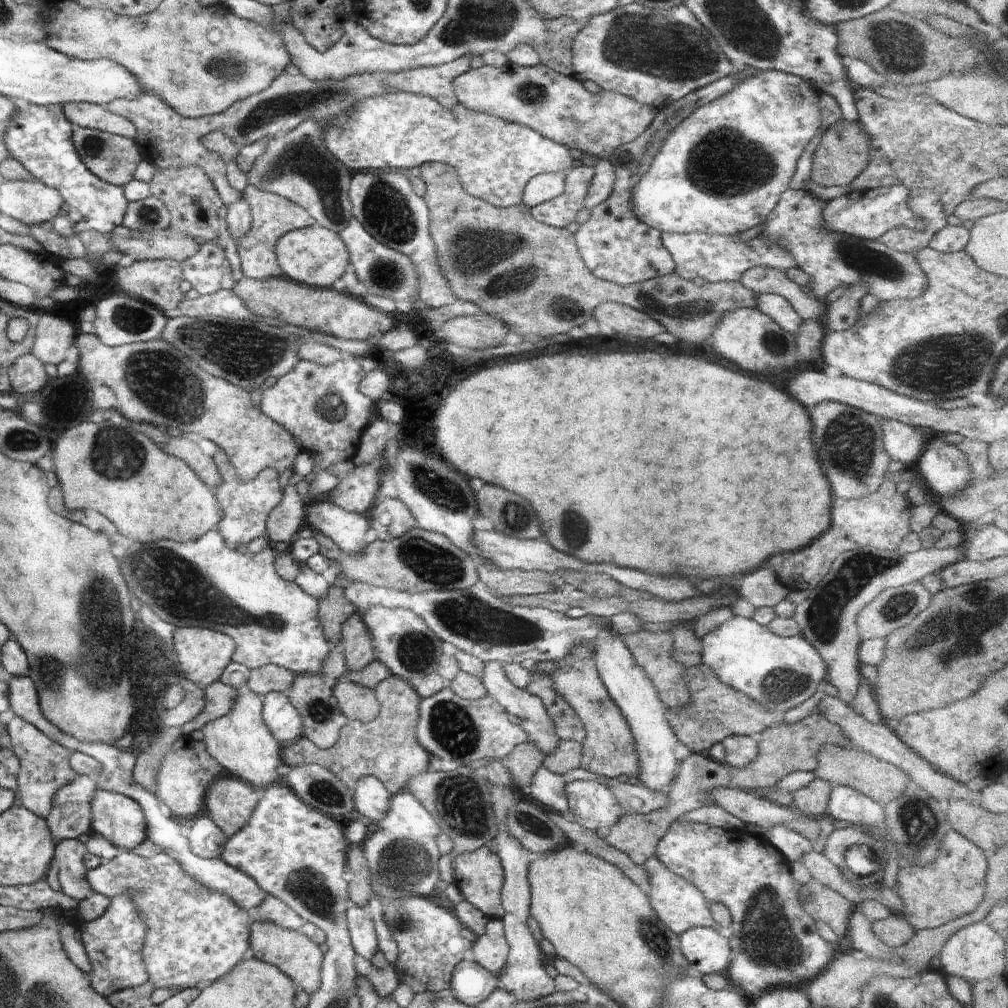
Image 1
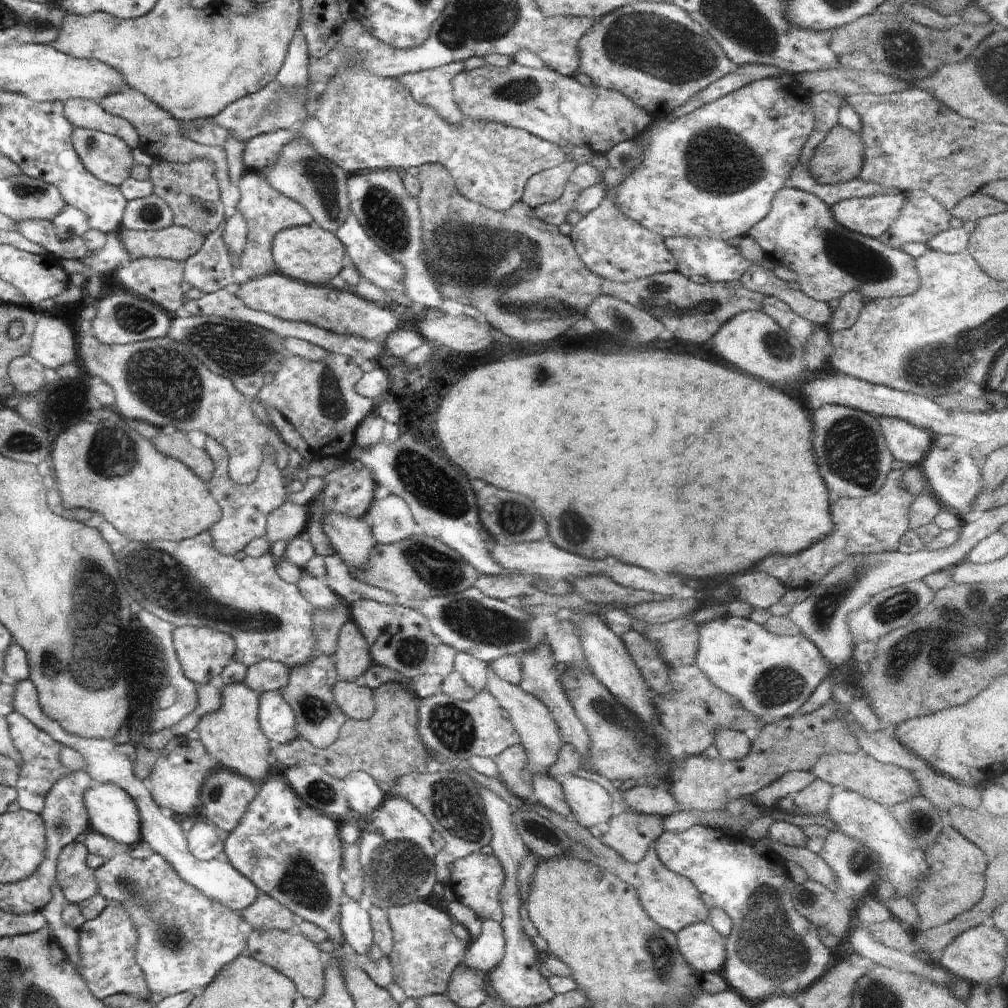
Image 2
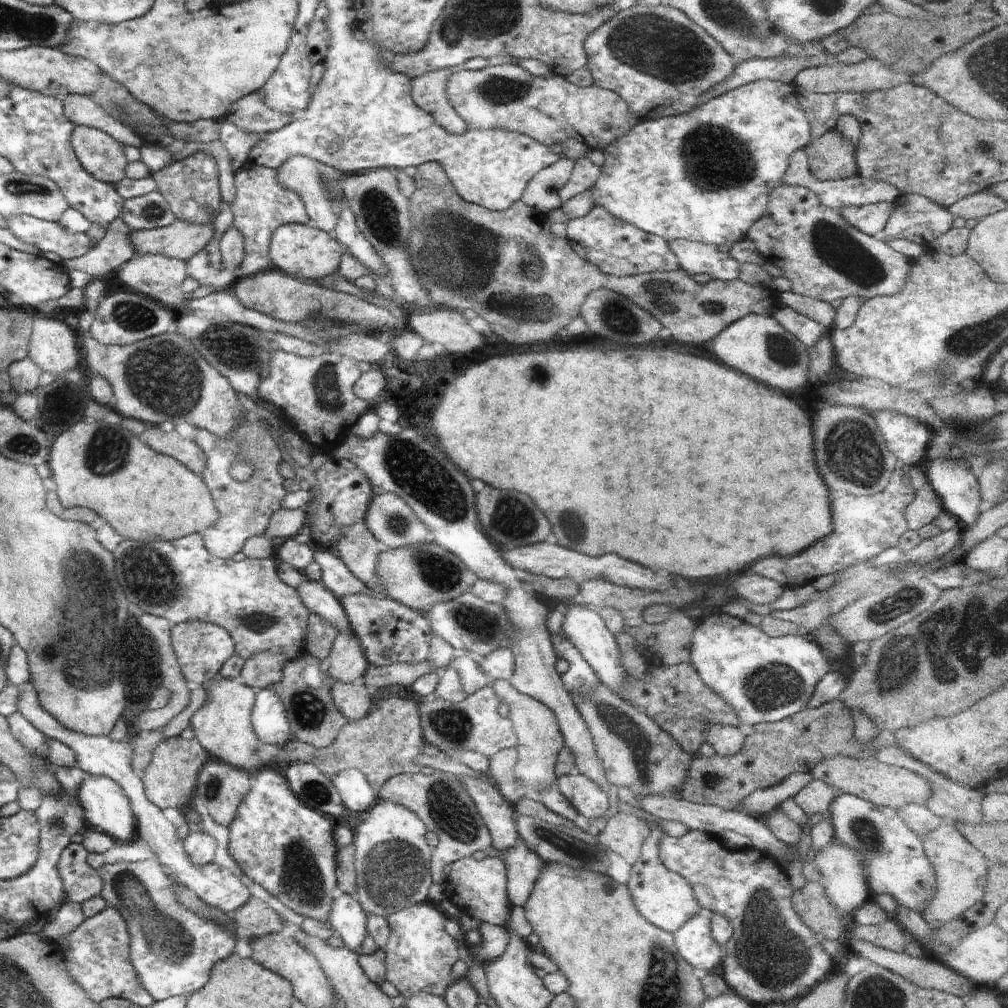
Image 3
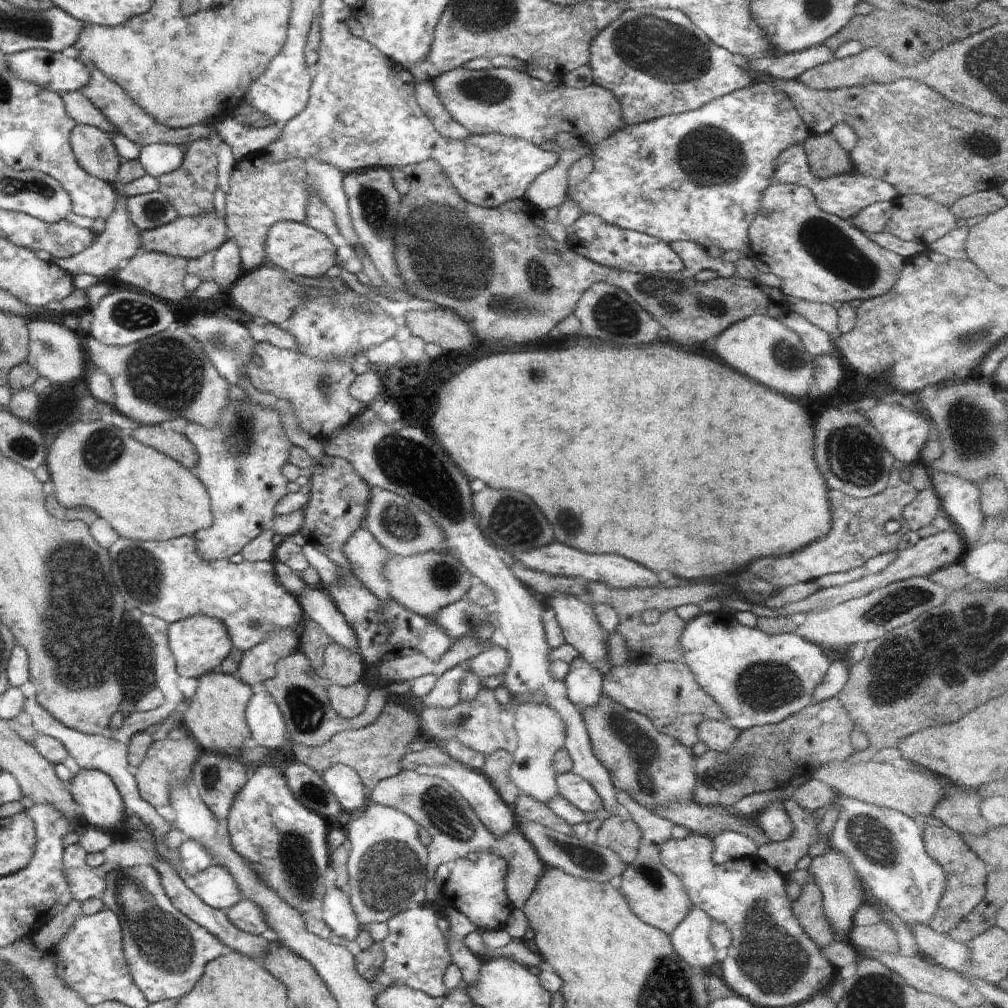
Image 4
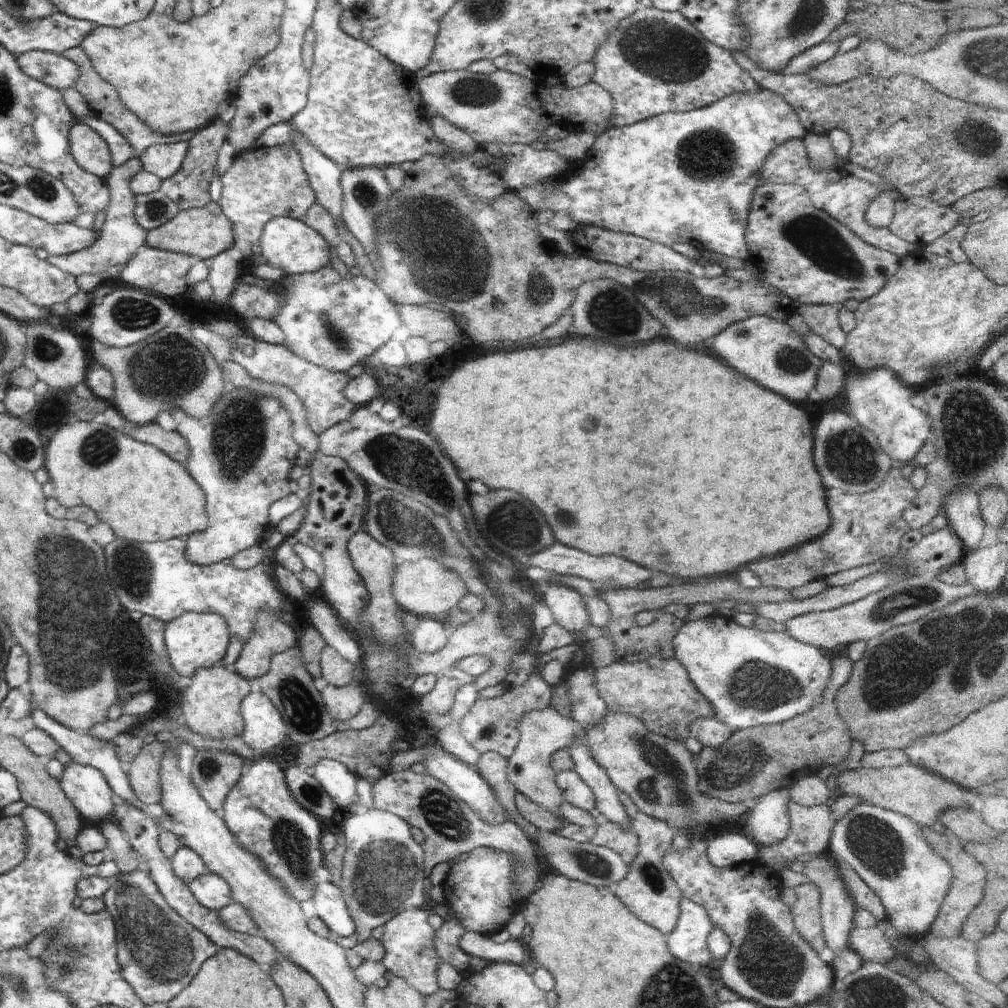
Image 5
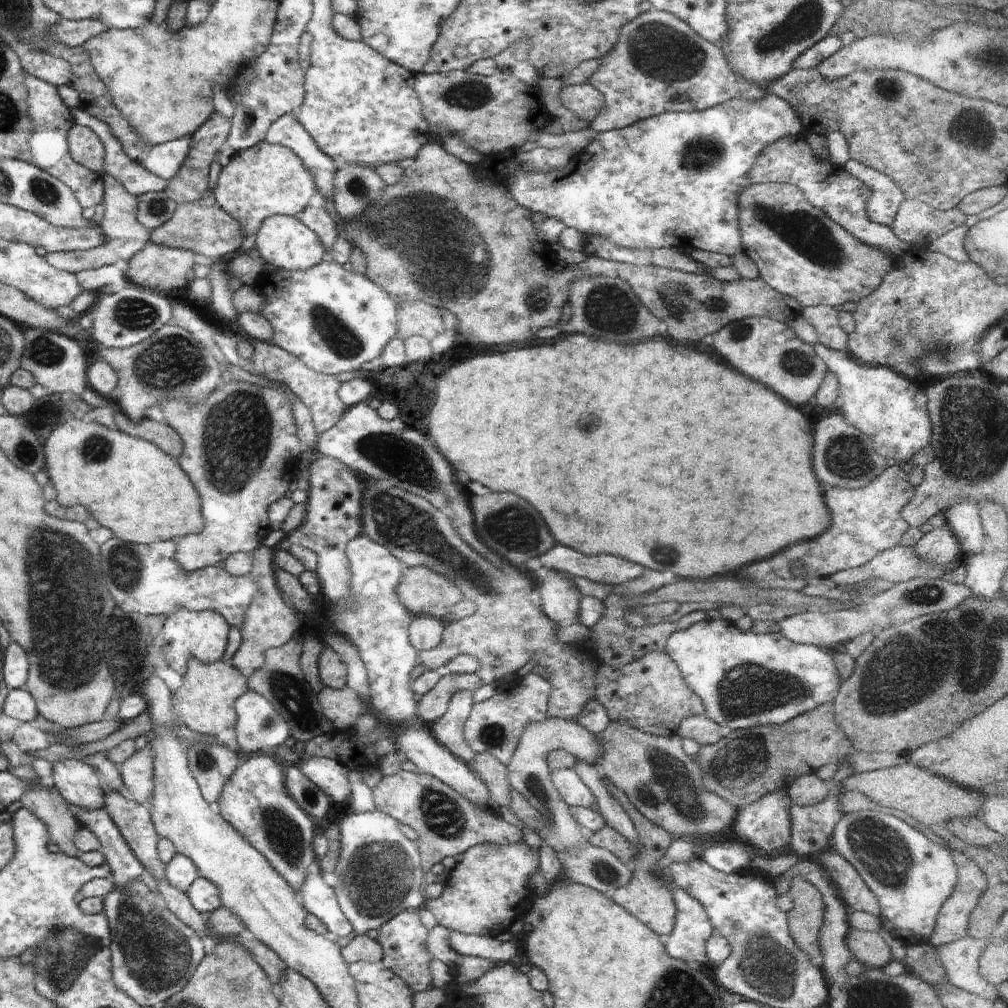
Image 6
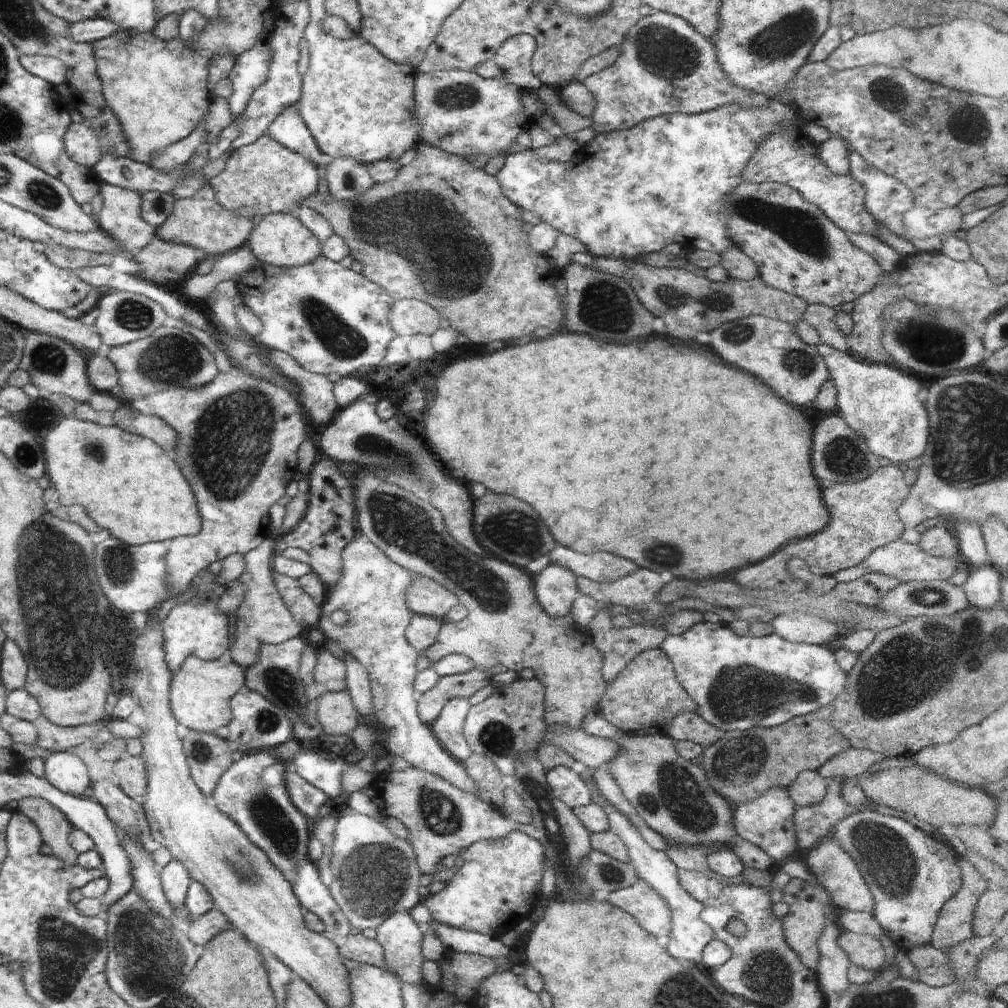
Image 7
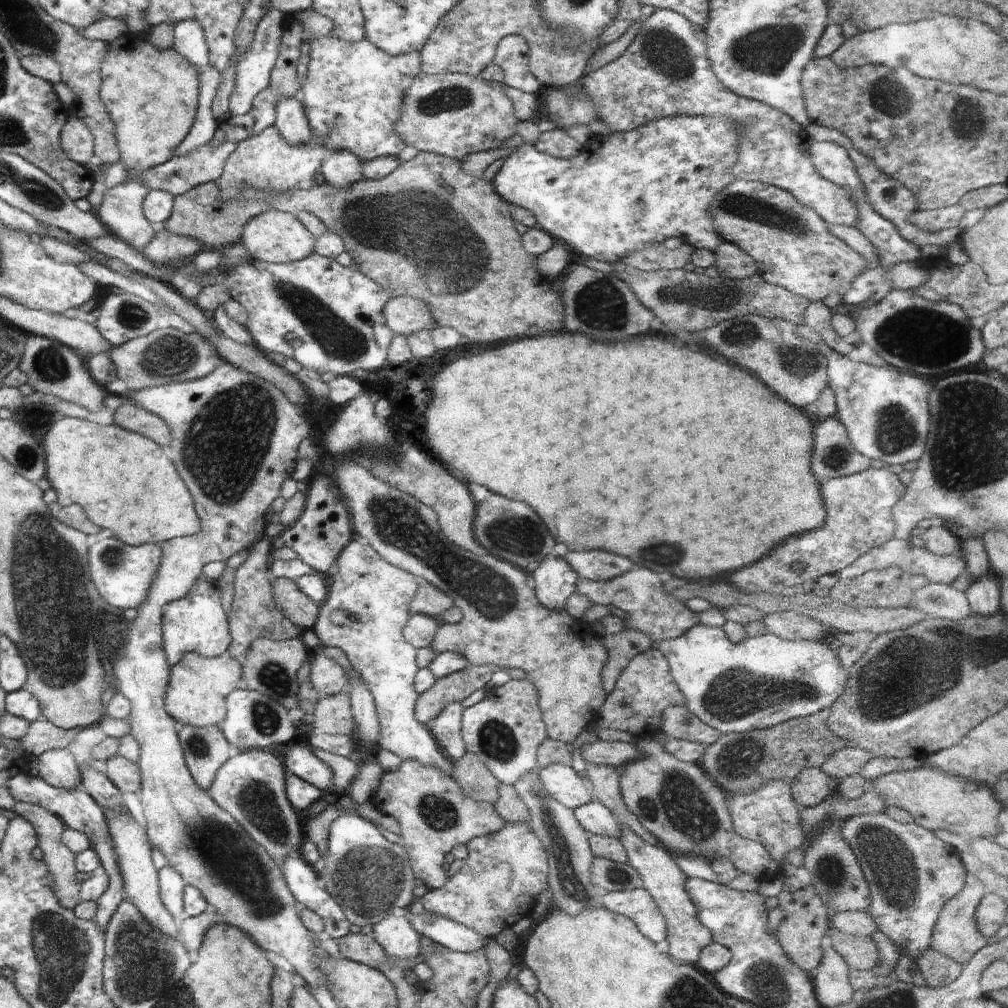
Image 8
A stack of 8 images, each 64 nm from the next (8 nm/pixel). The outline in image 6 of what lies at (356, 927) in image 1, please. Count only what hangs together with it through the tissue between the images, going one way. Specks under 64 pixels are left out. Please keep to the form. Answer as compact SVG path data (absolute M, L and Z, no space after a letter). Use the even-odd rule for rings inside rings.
M308 871L306 880L298 890L298 897L304 902L305 910L318 918L334 938L339 939L352 932L352 924L339 904L341 897L334 882Z

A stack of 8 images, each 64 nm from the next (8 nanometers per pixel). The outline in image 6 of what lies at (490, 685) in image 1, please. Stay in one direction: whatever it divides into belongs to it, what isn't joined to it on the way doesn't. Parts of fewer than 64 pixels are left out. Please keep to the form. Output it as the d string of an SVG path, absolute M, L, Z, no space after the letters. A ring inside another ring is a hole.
M546 716L542 718L542 722L528 724L526 730L523 730L518 748L514 750L508 762L507 775L512 788L524 796L530 802L530 806L534 806L540 814L540 830L537 831L543 840L542 844L550 846L556 856L562 856L566 850L588 841L588 834L572 818L568 804L562 800L562 796L552 784L551 770L548 768L546 756L558 749L579 753L588 764L594 764L602 754L602 742L577 722Z

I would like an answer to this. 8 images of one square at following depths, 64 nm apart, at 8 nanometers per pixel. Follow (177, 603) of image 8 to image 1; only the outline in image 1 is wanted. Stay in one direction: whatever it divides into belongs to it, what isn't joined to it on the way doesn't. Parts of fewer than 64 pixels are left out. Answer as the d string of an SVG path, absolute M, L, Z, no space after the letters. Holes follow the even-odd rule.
M177 627L173 632L173 639L174 650L178 654L179 668L184 674L184 678L192 684L197 684L200 688L206 688L222 676L236 650L235 642L230 636L202 627Z

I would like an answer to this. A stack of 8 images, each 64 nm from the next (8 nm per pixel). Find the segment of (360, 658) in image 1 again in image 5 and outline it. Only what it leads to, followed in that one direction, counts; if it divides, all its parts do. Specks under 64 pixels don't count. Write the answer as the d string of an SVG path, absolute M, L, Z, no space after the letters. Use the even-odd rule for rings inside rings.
M326 645L320 655L322 676L326 684L343 687L353 684L354 672L358 666L354 666L350 660L344 660L337 650Z

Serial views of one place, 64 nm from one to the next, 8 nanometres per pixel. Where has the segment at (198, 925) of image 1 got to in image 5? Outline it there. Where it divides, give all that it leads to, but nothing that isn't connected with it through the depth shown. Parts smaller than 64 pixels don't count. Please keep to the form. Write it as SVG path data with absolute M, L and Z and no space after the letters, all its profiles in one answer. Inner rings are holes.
M140 867L136 868L134 872L128 872L128 874L119 873L117 876L109 879L110 886L107 888L104 896L101 896L105 901L105 910L110 910L110 914L114 914L114 922L118 922L118 962L122 962L122 978L130 984L130 988L138 994L138 998L142 1000L146 1005L152 1005L156 1003L162 1002L170 1002L174 996L178 996L188 984L190 984L190 980L194 980L194 976L198 974L198 970L208 958L211 956L216 956L222 948L220 946L216 946L212 940L206 936L206 934L202 934L198 928L194 928L192 924L186 922L178 912L172 910L170 906L168 906L168 902L164 900L164 896L160 894L160 890L158 890L158 886L154 884L154 880L152 880L152 876L150 876L150 872L143 871Z

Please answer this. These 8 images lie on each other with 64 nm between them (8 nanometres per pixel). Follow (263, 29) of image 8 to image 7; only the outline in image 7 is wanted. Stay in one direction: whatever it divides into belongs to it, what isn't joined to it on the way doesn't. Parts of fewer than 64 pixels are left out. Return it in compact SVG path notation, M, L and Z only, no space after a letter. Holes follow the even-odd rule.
M270 20L264 24L266 36L262 38L262 42L254 44L250 50L237 56L227 76L232 86L232 96L227 101L233 113L244 110L254 90L266 80L268 66L270 66L270 48L268 48L267 38L271 34L272 24Z

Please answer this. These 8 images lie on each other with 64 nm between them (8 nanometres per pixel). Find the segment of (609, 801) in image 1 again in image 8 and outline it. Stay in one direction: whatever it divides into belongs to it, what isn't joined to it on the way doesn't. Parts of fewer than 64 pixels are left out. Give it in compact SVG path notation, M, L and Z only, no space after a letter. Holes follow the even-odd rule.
M551 764L539 769L538 778L546 792L566 808L575 809L592 800L588 783L572 767Z

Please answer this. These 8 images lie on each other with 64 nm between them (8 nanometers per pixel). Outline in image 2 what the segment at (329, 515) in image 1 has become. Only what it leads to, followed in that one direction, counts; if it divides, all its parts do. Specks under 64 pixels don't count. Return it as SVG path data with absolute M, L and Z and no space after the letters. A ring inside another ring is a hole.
M330 512L322 519L322 530L342 560L354 570L366 570L370 564L370 552L378 542L364 517L348 518L340 512Z

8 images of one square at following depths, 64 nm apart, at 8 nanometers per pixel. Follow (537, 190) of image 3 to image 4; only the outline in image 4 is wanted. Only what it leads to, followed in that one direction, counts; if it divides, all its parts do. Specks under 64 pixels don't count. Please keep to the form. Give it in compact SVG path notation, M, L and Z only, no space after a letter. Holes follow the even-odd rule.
M580 140L578 146L570 147L570 150L568 147L562 149L556 166L540 172L540 176L534 178L533 184L530 184L530 188L526 191L526 200L542 211L548 208L559 208L566 200L566 188L570 182L568 168L586 155L586 150L590 148L586 141Z

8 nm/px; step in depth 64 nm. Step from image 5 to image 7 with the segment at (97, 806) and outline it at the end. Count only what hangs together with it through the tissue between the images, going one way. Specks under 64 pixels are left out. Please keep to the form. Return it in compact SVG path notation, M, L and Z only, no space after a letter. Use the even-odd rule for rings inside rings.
M58 751L48 756L48 760L35 765L35 769L54 788L61 790L64 794L90 798L88 792L92 786L92 778L88 774L86 765L76 755Z

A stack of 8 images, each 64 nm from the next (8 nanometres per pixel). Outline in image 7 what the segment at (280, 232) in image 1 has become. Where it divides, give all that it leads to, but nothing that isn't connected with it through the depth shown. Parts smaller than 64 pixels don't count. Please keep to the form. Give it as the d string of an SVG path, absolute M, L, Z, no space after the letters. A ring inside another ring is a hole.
M264 133L254 144L231 151L224 170L208 182L214 189L216 202L224 210L248 216L256 228L264 216L270 213L291 214L300 207L304 198L314 196L318 192L319 177L318 166L314 162Z

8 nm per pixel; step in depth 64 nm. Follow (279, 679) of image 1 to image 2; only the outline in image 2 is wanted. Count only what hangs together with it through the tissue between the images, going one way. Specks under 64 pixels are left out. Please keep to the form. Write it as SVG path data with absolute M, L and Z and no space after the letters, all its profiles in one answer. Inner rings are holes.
M260 660L246 669L244 684L254 692L262 694L266 691L284 692L290 676L290 670L281 662Z

